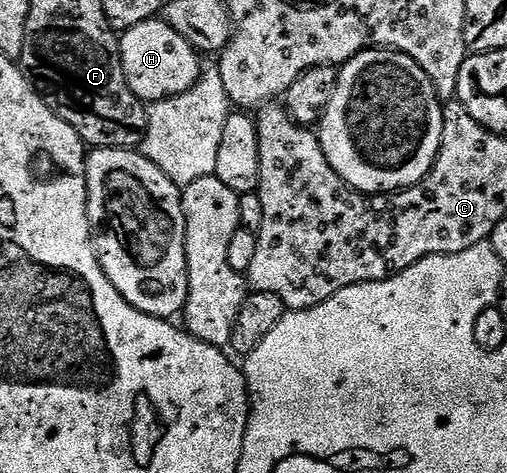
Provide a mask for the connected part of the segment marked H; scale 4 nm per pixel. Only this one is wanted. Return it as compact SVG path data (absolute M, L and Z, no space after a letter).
M160 17L148 18L143 24L135 24L119 38L121 63L131 92L146 104L161 102L187 92L197 83L203 69L199 54L192 44L184 39Z

